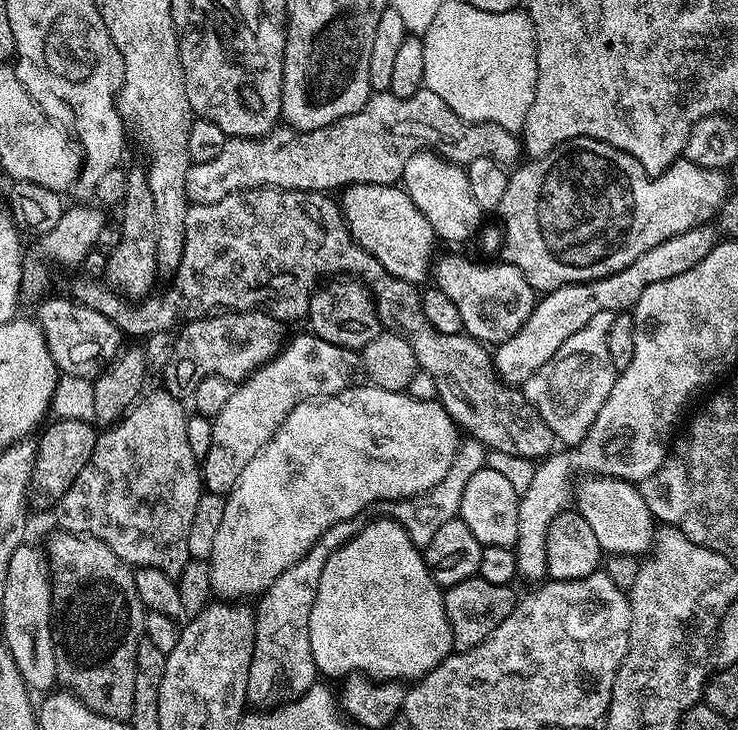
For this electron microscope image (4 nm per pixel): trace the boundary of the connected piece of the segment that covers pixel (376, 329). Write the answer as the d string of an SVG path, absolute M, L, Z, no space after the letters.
M336 278L317 287L308 303L306 323L312 327L311 335L334 342L334 346L357 350L363 350L382 330L372 293L356 278Z

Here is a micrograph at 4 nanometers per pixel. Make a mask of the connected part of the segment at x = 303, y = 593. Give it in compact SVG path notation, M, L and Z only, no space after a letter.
M471 438L465 439L461 443L460 449L456 451L456 457L446 474L446 478L442 478L442 482L438 482L438 486L426 490L420 496L411 496L408 500L386 500L379 504L371 504L366 511L359 512L354 518L346 518L342 522L330 526L330 530L326 530L326 534L322 534L322 538L318 538L316 544L310 546L307 554L302 558L298 558L298 562L294 562L294 566L282 570L282 574L278 574L278 578L274 578L271 586L259 597L258 603L260 605L255 605L254 608L256 617L254 658L250 662L250 678L248 679L248 704L253 709L271 710L279 708L281 704L287 704L290 700L297 700L302 694L306 694L308 688L317 683L316 663L314 662L314 654L310 650L310 610L314 606L318 581L322 579L322 566L326 566L326 558L330 558L330 554L334 550L338 550L338 546L350 542L350 538L354 538L354 534L362 531L368 525L370 517L391 518L398 521L410 534L413 542L423 550L430 542L430 538L434 538L434 533L438 529L446 522L459 517L459 507L466 482L484 467L486 467L486 449L484 445Z

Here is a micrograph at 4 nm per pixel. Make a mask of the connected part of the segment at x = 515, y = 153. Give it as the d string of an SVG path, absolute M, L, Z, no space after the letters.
M425 87L410 98L398 98L389 91L377 92L368 97L362 110L318 130L280 131L273 130L267 136L259 138L233 136L214 158L189 164L186 174L186 194L189 201L192 204L222 202L222 198L230 194L245 192L251 188L291 188L294 192L327 193L332 190L328 188L340 190L349 184L374 184L378 180L376 172L384 168L384 148L404 148L407 144L412 150L435 150L445 160L461 166L474 162L474 158L494 158L494 162L512 166L521 159L519 156L522 156L522 140L517 133L497 124L471 124L469 120L463 120L461 116L454 114L454 110L450 110L450 106L446 106L446 102L438 98L438 94Z

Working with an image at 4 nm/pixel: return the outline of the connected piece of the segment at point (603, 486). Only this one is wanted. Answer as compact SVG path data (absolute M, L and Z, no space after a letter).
M592 474L586 479L589 480L581 484L579 481L574 508L582 518L586 518L590 530L594 530L594 538L598 538L600 549L614 556L643 557L652 547L657 525L639 487L631 480L616 480L612 476Z

